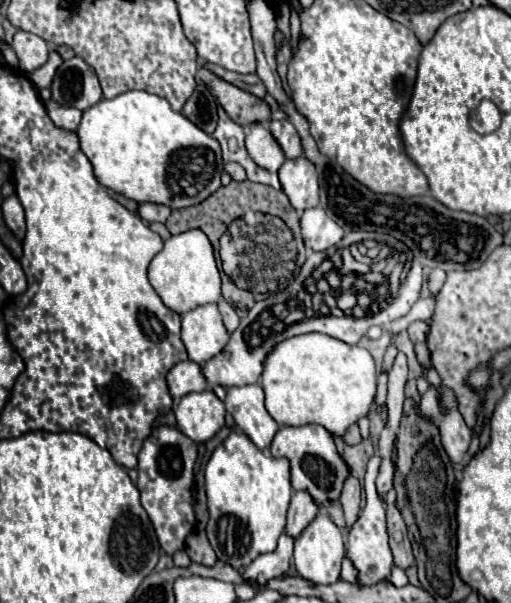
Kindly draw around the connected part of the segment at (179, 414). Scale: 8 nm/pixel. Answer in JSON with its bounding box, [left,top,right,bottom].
[173,388,225,444]

